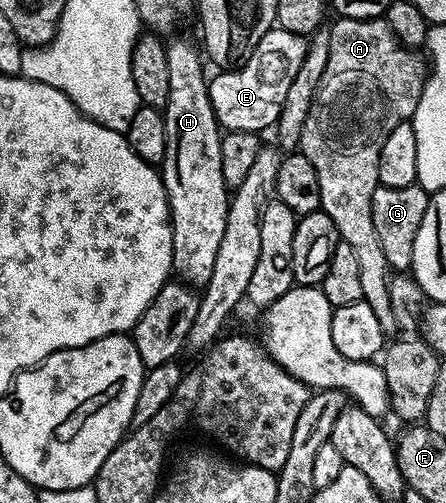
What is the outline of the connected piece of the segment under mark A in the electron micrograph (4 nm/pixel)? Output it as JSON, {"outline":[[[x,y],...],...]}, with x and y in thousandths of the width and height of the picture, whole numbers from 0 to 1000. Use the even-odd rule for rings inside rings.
{"outline":[[[762,34],[740,50],[735,68],[740,117],[731,117],[731,143],[713,165],[695,229],[686,229],[668,296],[713,340],[722,423],[753,453],[762,477],[785,483],[803,515],[814,598],[839,610],[863,664],[879,666],[890,650],[870,577],[874,529],[857,507],[834,425],[839,380],[852,366],[848,308],[857,308],[865,268],[897,241],[922,241],[964,137],[953,115],[935,99],[913,97],[854,36],[814,42]]]}

